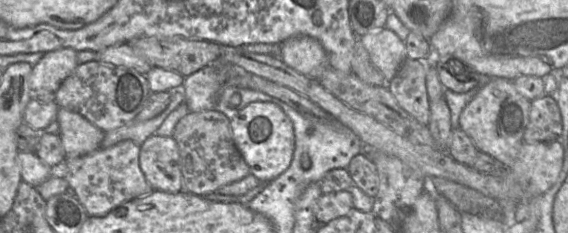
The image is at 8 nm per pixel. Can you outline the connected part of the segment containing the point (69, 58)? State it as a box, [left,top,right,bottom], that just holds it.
[30,48,77,98]

